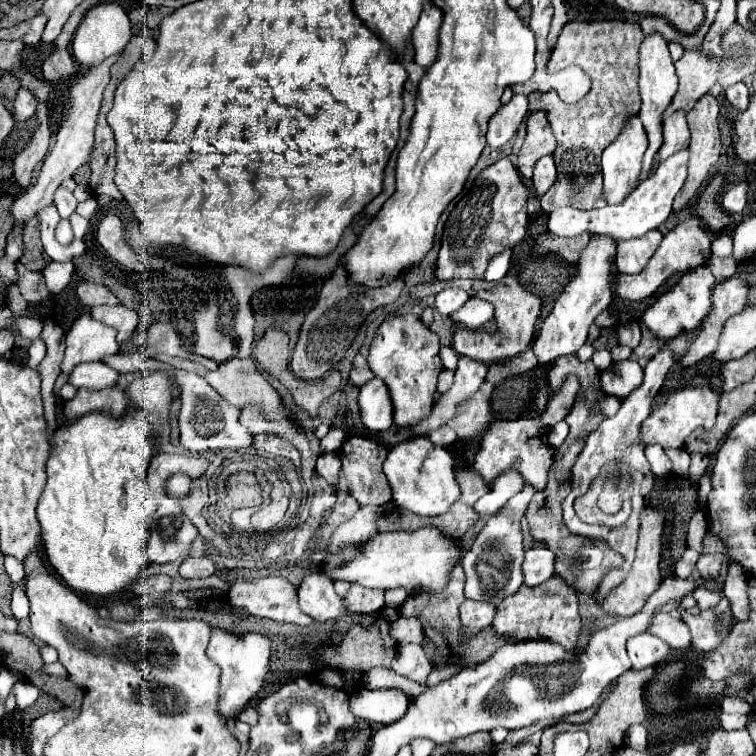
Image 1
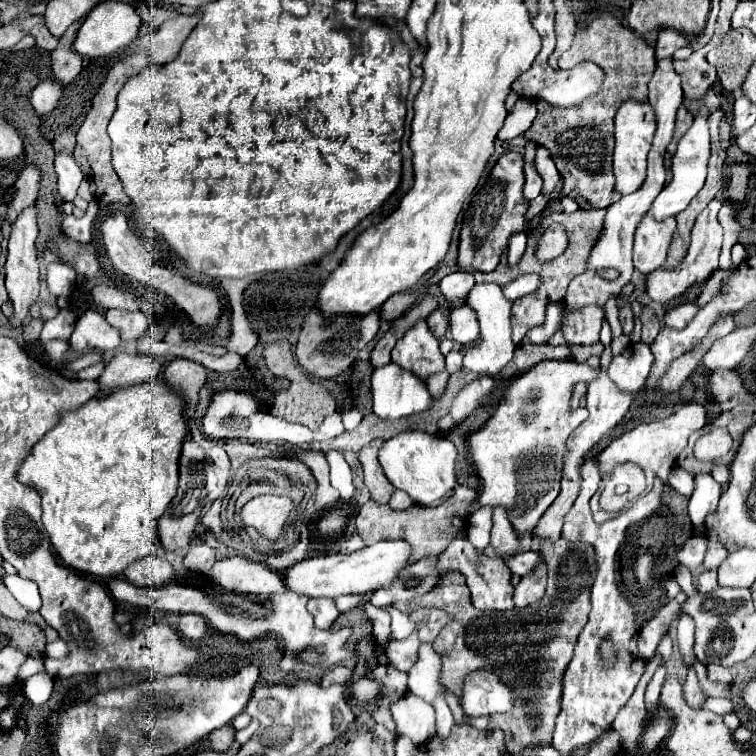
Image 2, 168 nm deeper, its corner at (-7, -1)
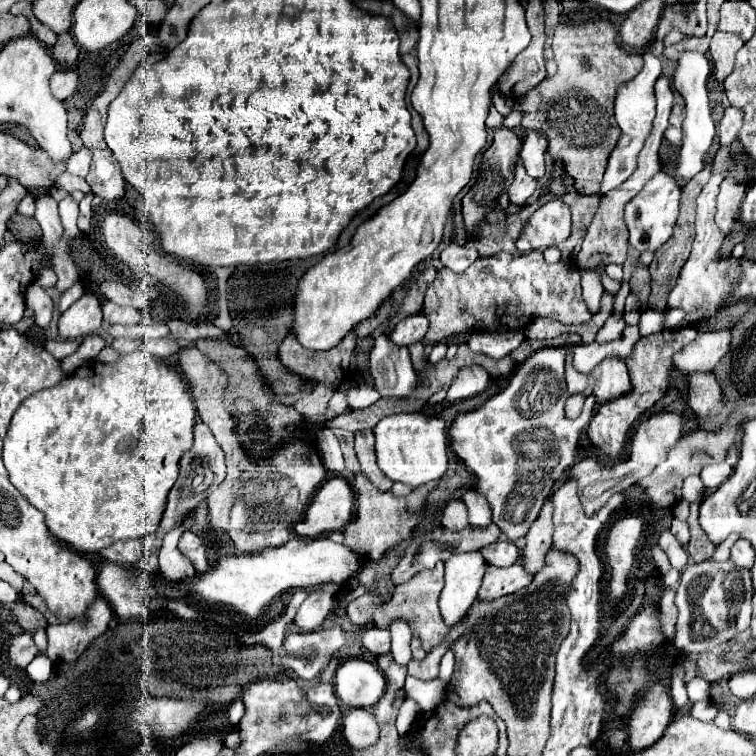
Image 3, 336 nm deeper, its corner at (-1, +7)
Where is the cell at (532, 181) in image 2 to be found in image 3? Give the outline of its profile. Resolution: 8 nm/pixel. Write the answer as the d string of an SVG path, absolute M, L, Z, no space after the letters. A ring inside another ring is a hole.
M518 161L514 183L512 183L510 189L508 189L510 203L512 203L512 205L518 205L518 207L524 207L526 201L530 199L530 195L536 191L536 187L538 187L538 181L536 181L534 177L530 177L530 175L526 173L522 161Z

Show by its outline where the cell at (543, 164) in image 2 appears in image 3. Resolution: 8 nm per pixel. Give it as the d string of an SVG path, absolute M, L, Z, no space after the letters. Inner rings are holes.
M528 131L528 135L522 141L520 159L526 167L526 173L534 179L540 179L544 175L544 153L546 153L548 141L538 131Z

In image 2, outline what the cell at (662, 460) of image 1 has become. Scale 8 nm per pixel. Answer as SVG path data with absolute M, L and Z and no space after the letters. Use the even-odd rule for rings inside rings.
M674 465L670 469L670 475L668 475L668 485L674 487L678 493L682 493L684 497L690 497L692 493L692 485L694 485L694 477L684 469L684 467L678 467Z

